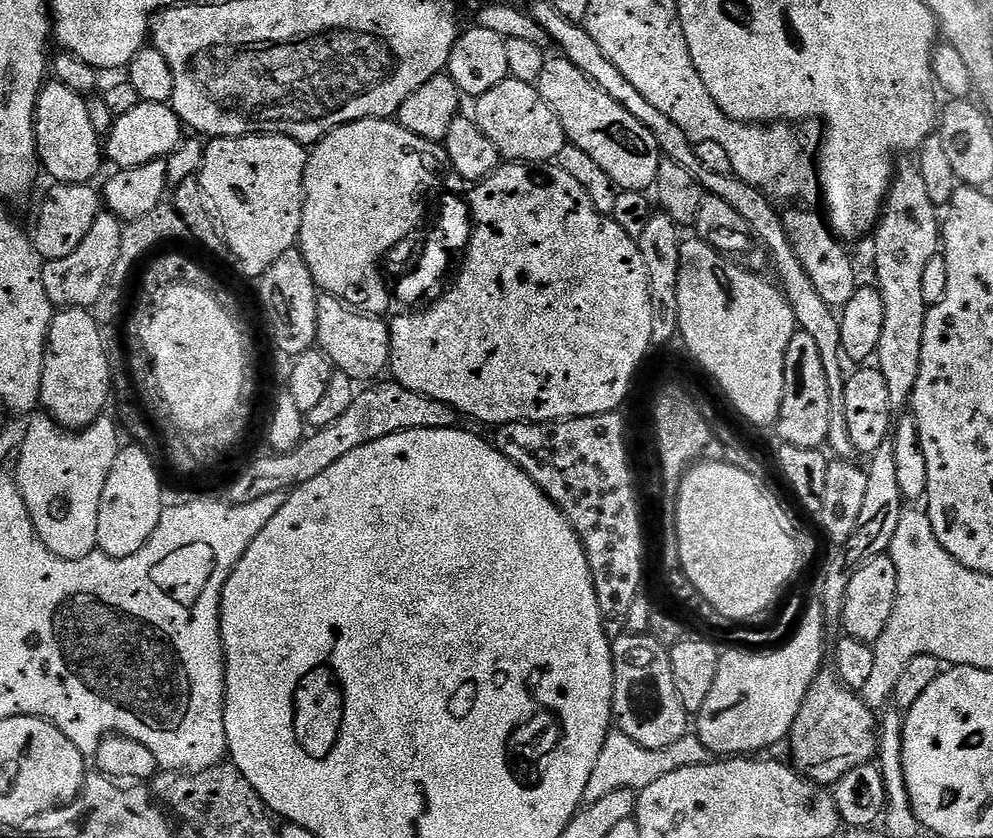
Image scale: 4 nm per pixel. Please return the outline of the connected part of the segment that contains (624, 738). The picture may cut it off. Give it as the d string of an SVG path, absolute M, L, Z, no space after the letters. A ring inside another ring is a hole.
M612 730L602 746L602 754L598 754L598 762L594 762L594 774L590 774L590 782L586 782L584 799L587 803L593 804L598 802L598 798L606 798L606 794L614 794L614 790L619 788L645 788L650 786L650 782L658 782L658 778L663 778L665 774L674 774L674 770L709 763L713 756L714 753L696 734L682 737L669 748L643 748L625 732Z

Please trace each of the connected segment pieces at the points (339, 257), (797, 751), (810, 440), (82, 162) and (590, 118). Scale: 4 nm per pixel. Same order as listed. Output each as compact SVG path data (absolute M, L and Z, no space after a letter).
M395 119L386 120L359 120L353 124L343 124L332 132L327 132L321 140L316 141L314 147L308 152L308 165L304 171L304 213L302 214L302 226L300 227L300 238L298 247L300 253L306 258L306 266L310 266L310 274L314 278L317 289L329 296L337 296L350 308L377 318L383 317L388 308L388 296L390 300L390 288L384 285L380 277L380 259L387 254L391 248L396 248L416 227L420 224L420 195L424 192L424 184L432 184L440 180L444 175L452 172L452 163L448 155L444 153L443 143L418 138L418 134L410 134Z
M822 670L816 676L816 683L813 684L810 691L808 691L808 698L804 701L804 704L800 707L800 717L794 722L790 733L790 741L792 740L792 748L790 744L790 756L792 756L796 761L794 761L795 767L799 769L805 777L811 778L825 786L835 785L837 780L841 780L842 777L847 774L850 770L854 770L859 764L869 763L877 755L878 752L878 716L876 720L877 713L873 709L869 708L867 704L864 703L863 699L853 689L845 688L840 682L840 677L836 675L835 671L832 670Z
M797 331L792 335L784 363L784 397L778 421L780 440L785 444L803 448L823 449L834 431L832 425L832 384L828 381L828 368L824 365L826 353L810 338L810 334Z
M48 82L36 97L36 159L57 184L92 184L100 172L102 137L90 122L88 100L70 86Z
M563 58L545 59L535 86L562 122L567 143L590 154L590 158L594 158L596 165L610 177L610 182L614 182L617 189L647 193L655 185L662 153L658 142L654 142L654 134L650 134L650 130L646 130L634 114L622 110L622 106L618 106L606 90L590 82L578 66Z

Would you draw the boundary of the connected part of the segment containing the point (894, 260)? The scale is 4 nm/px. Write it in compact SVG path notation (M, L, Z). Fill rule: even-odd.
M912 158L901 159L895 165L892 186L888 189L887 201L874 229L877 280L875 283L886 306L886 322L882 326L882 338L876 348L874 360L880 373L886 378L886 386L890 390L890 402L896 410L900 410L903 404L905 407L911 401L912 391L918 382L918 370L922 366L923 334L930 307L924 297L926 266L930 266L930 258L937 256L942 248L942 216L936 212L939 212L937 205L932 204L930 200L930 190L926 190L926 178L920 172L919 163Z

